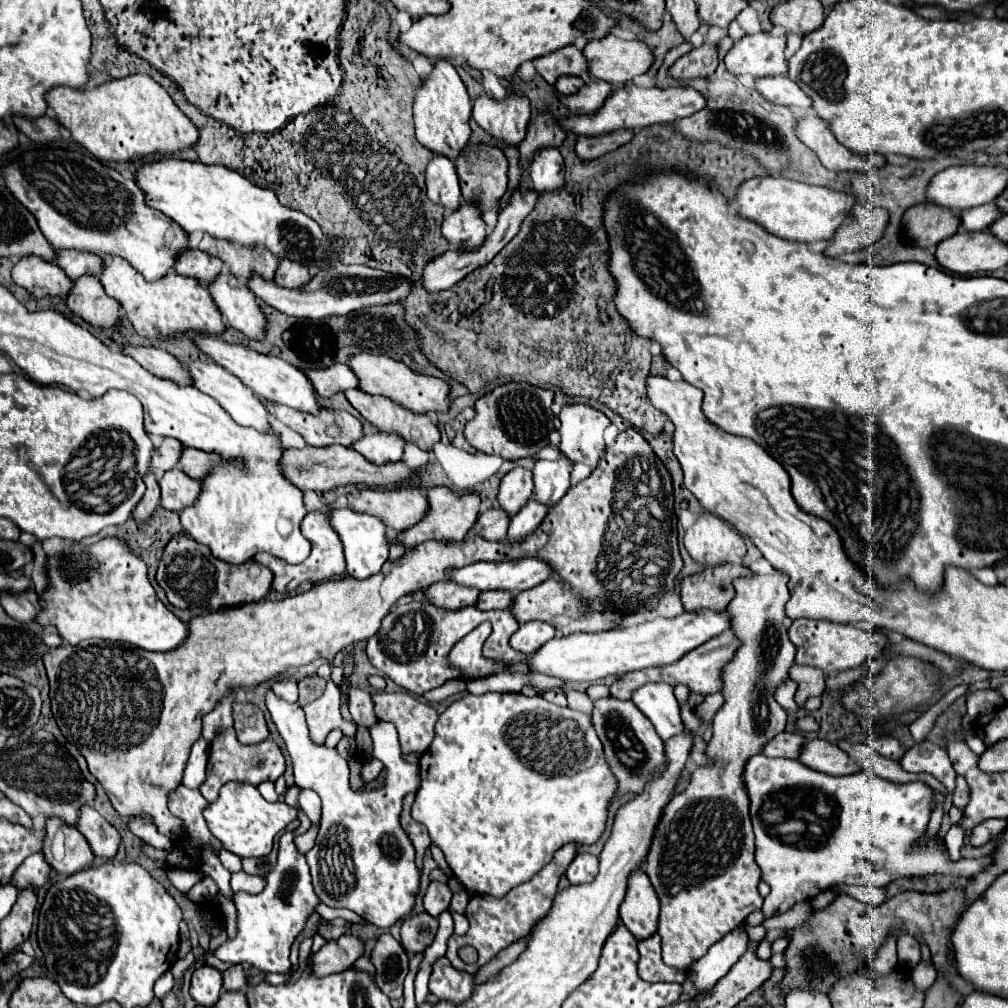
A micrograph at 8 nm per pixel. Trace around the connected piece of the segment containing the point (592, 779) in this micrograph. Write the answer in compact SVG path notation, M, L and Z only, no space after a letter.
M469 693L469 695L453 701L439 715L439 721L435 725L435 739L419 759L419 777L421 777L421 785L415 795L415 803L411 807L413 819L427 827L431 843L435 843L443 851L449 867L453 869L455 877L461 881L461 885L465 889L471 889L477 893L489 893L493 897L503 897L513 887L527 883L535 873L539 873L553 859L553 853L559 847L563 847L565 843L569 843L569 841L577 841L579 845L595 843L605 829L609 799L613 797L613 791L617 787L617 781L613 779L609 765L603 759L601 741L597 739L591 719L585 713L573 711L569 707L553 705L539 695L529 699L521 693L483 693L483 695Z

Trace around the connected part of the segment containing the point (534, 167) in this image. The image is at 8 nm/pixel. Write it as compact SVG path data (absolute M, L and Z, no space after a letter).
M543 149L535 155L531 167L529 167L529 177L533 181L535 193L553 193L563 187L563 173L561 165L563 157L559 149Z

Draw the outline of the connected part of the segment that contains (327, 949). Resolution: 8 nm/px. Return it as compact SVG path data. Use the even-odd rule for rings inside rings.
M347 933L341 935L337 941L327 941L313 957L311 957L311 971L315 977L325 977L331 973L341 973L349 969L363 953L363 943Z

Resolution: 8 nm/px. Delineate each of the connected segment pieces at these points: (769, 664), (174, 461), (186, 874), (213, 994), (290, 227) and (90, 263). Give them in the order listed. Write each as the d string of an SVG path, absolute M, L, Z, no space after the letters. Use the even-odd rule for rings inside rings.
M781 573L773 575L753 575L745 579L737 579L735 597L727 607L731 631L739 639L739 647L733 659L723 667L723 707L713 717L713 737L707 743L709 753L721 759L721 767L695 767L689 787L677 793L669 805L665 807L645 861L645 873L649 875L657 897L661 901L659 929L661 945L663 945L663 961L673 967L687 969L691 961L705 955L705 951L721 939L725 933L733 931L741 925L741 921L761 909L763 897L757 891L757 881L761 871L755 863L755 835L749 819L749 797L741 787L741 767L749 755L757 755L761 747L773 739L777 733L785 729L787 713L775 701L775 691L781 683L785 683L789 667L795 659L795 647L787 637L787 629L783 625L785 619L785 603L789 601L787 579Z
M165 437L165 441L161 443L161 447L155 449L153 453L153 459L151 459L151 465L155 469L161 469L161 471L169 471L173 467L179 465L179 459L181 459L181 453L183 453L183 445L173 439L173 437Z
M199 869L197 871L169 871L169 879L181 893L187 893L195 883L203 879L203 873Z
M209 965L197 967L191 977L191 997L197 1001L197 1005L213 1007L219 995L221 995L221 973Z
M165 157L145 163L135 181L147 195L149 207L163 211L187 233L207 233L215 239L225 239L241 247L265 247L279 259L303 263L309 269L327 269L345 249L345 239L327 235L305 213L279 203L275 191L253 185L249 179L221 165L205 165L175 157Z
M57 251L57 263L73 281L83 275L99 277L101 271L105 269L105 263L99 255L81 251Z

